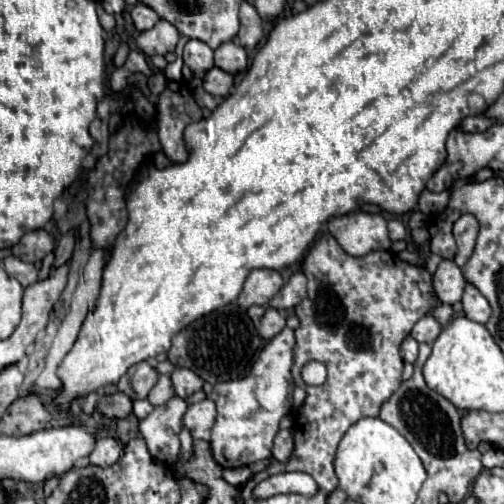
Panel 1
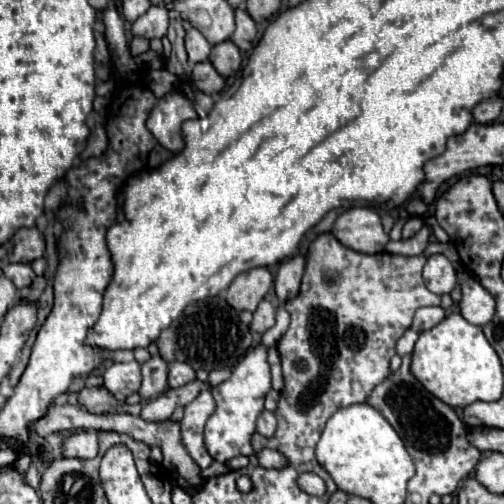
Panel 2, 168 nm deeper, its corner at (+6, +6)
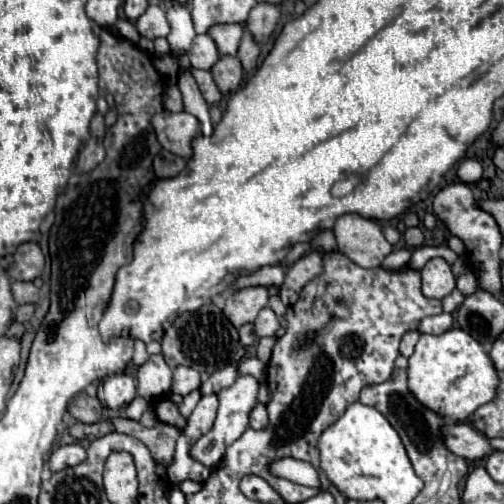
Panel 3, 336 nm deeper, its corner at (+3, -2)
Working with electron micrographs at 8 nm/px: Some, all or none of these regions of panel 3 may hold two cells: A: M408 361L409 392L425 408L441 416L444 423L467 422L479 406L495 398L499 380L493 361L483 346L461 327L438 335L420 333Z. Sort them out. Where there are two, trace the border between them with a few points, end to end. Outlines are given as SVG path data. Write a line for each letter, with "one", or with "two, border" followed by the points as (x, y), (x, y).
A: one

